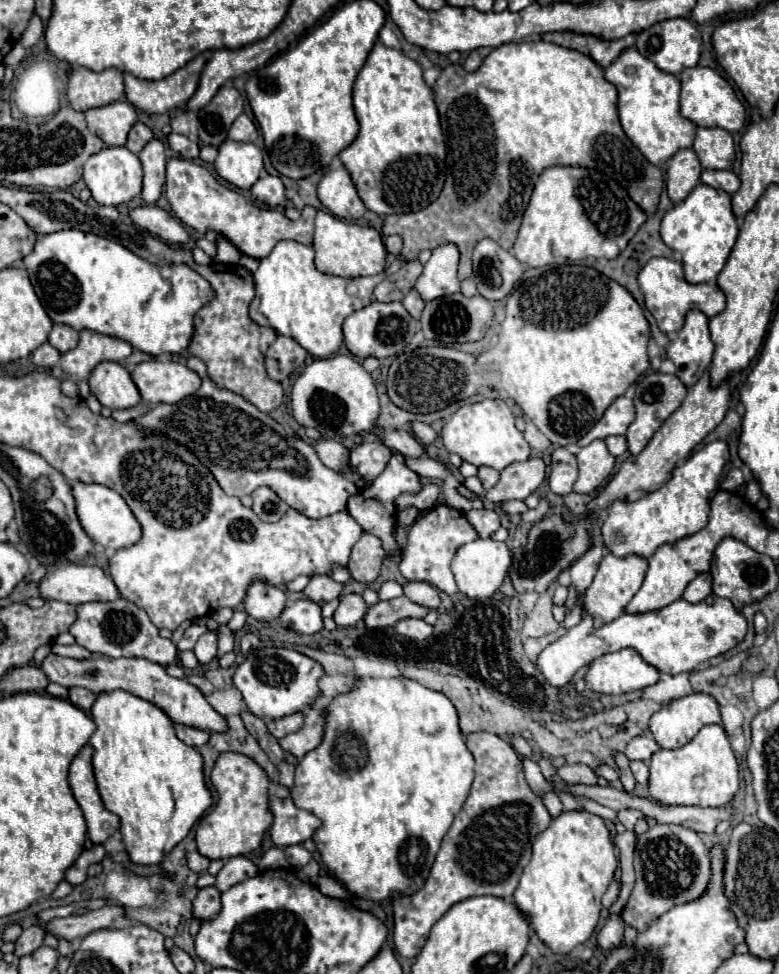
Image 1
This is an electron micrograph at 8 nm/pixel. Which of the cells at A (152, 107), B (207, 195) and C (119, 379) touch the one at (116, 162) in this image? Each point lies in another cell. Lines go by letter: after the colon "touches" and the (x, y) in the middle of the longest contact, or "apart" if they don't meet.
A: apart
B: apart
C: apart

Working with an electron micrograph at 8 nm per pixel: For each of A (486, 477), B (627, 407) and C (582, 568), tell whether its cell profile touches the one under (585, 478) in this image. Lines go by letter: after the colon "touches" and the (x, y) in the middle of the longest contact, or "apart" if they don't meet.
A: apart
B: touches (590, 442)
C: apart

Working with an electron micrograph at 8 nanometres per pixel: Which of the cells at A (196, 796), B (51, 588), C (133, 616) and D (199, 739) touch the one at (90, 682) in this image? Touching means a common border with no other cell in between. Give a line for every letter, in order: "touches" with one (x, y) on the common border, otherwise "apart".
A: touches (140, 698)
B: apart
C: touches (129, 657)
D: touches (192, 726)

